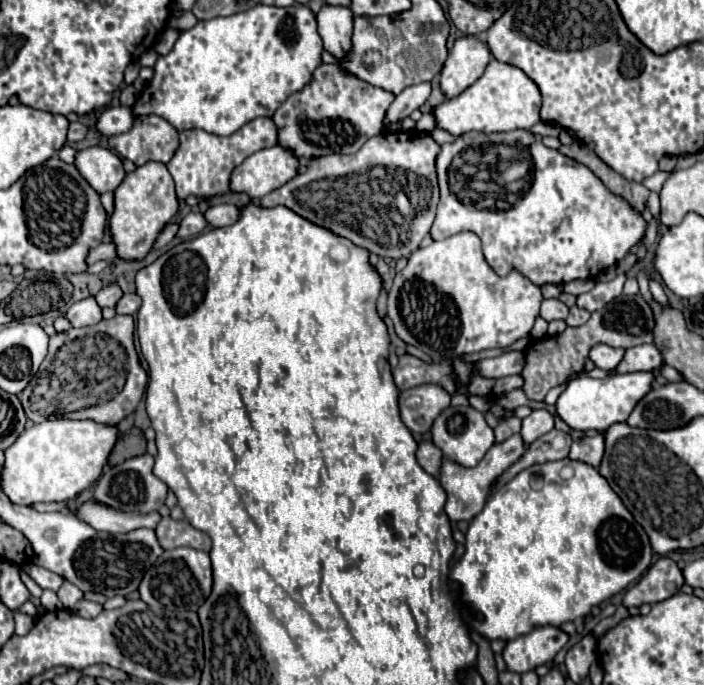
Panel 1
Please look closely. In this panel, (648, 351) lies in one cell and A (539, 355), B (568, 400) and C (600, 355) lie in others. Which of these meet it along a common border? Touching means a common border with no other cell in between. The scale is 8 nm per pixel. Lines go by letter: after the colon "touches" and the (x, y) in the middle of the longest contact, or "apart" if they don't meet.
A: touches (639, 344)
B: touches (633, 371)
C: touches (621, 360)

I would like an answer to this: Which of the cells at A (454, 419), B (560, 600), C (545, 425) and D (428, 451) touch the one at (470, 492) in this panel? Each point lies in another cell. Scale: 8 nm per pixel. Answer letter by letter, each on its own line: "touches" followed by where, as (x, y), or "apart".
A: touches (466, 465)
B: touches (481, 510)
C: touches (522, 440)
D: touches (440, 466)

